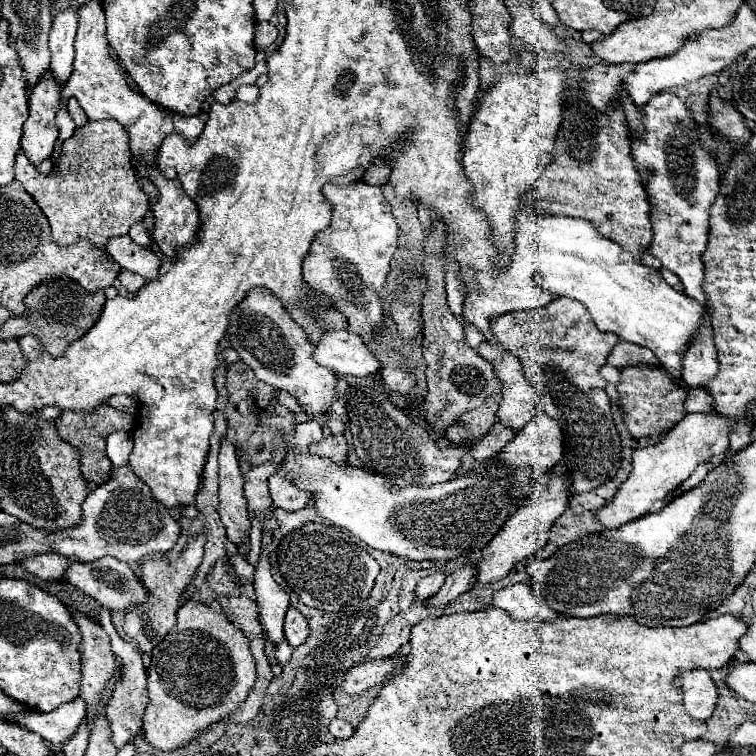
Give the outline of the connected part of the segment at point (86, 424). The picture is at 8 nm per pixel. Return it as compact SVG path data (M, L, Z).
M102 403L102 405L98 405L90 413L64 411L54 423L56 423L58 435L64 441L68 441L68 443L72 443L72 445L78 447L78 451L82 455L82 461L80 461L82 467L80 467L80 471L82 471L84 479L88 483L102 485L102 483L106 483L110 479L110 473L112 473L112 463L106 457L106 437L110 433L114 433L114 431L126 431L126 433L130 433L132 427L134 427L134 417L130 413L126 413L126 411L118 411L118 409Z

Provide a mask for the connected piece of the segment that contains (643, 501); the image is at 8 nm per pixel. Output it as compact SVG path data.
M688 413L682 423L676 423L670 433L662 435L656 445L646 445L632 455L632 473L620 485L616 495L600 507L594 515L606 529L618 529L628 521L634 521L646 513L652 513L654 505L662 505L674 489L678 489L696 465L710 461L712 455L722 455L728 451L728 433L734 427L732 419L724 419L714 413Z

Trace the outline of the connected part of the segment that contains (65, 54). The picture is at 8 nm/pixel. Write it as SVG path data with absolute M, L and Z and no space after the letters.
M68 7L66 11L58 13L52 21L50 31L50 69L54 77L62 83L68 81L73 71L75 56L75 36L78 27L78 7Z

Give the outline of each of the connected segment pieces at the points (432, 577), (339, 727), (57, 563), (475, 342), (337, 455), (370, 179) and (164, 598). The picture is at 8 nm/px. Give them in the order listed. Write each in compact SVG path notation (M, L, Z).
M438 569L438 571L430 573L428 577L420 579L420 583L418 583L418 587L416 587L416 599L424 601L424 599L436 595L436 593L440 591L440 587L444 585L444 579L446 579L446 573L444 573L442 569Z
M332 719L328 729L336 739L350 739L354 735L354 727L348 721L342 721L342 719Z
M48 553L48 555L38 555L34 559L24 559L22 561L22 567L28 571L28 573L34 573L38 575L40 579L44 581L62 581L64 579L64 571L68 569L68 565L72 565L76 559L66 559L66 557L60 557L56 553Z
M465 320L464 325L465 343L472 349L476 349L480 343L485 341L484 335L471 323Z
M328 435L326 441L312 445L310 451L316 455L322 455L322 457L330 457L336 463L342 463L348 457L348 445L346 445L344 435Z
M376 159L376 161L370 165L370 169L364 173L364 179L362 179L362 181L380 187L380 185L386 183L388 175L390 175L390 167L388 167L382 159Z
M200 531L196 537L192 537L188 541L188 545L182 549L182 553L178 557L174 557L174 559L154 557L154 559L146 559L140 563L138 579L148 593L148 601L144 605L128 607L124 613L124 623L122 623L126 634L137 643L140 653L150 653L152 647L158 643L158 639L166 637L166 633L174 627L176 611L182 601L182 593L186 591L188 583L194 577L194 571L202 563L204 545L206 545L206 535Z

